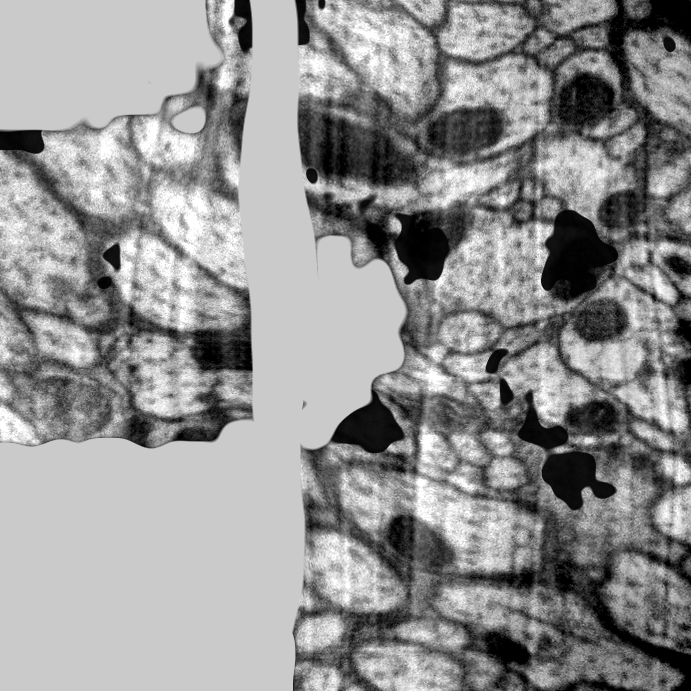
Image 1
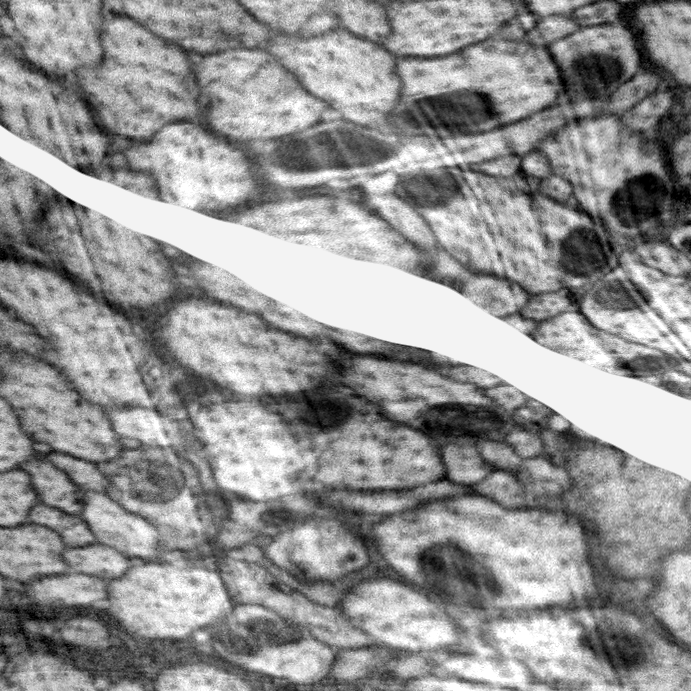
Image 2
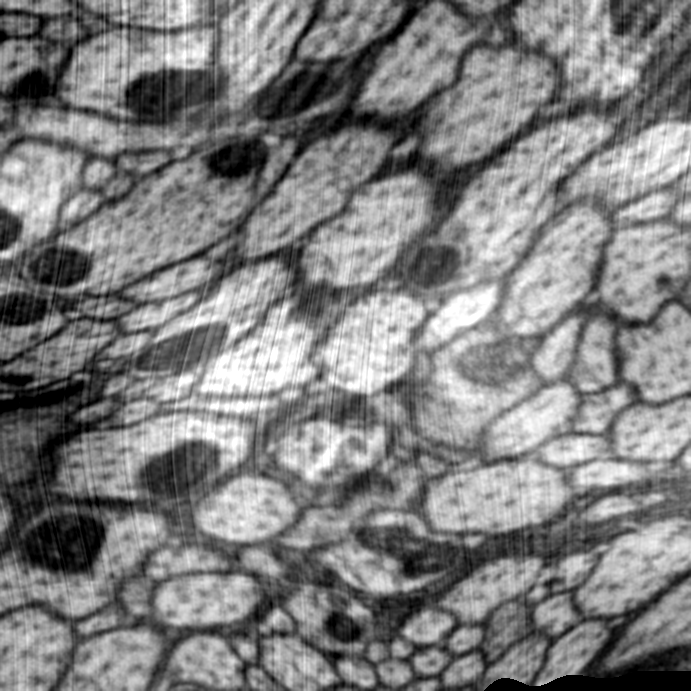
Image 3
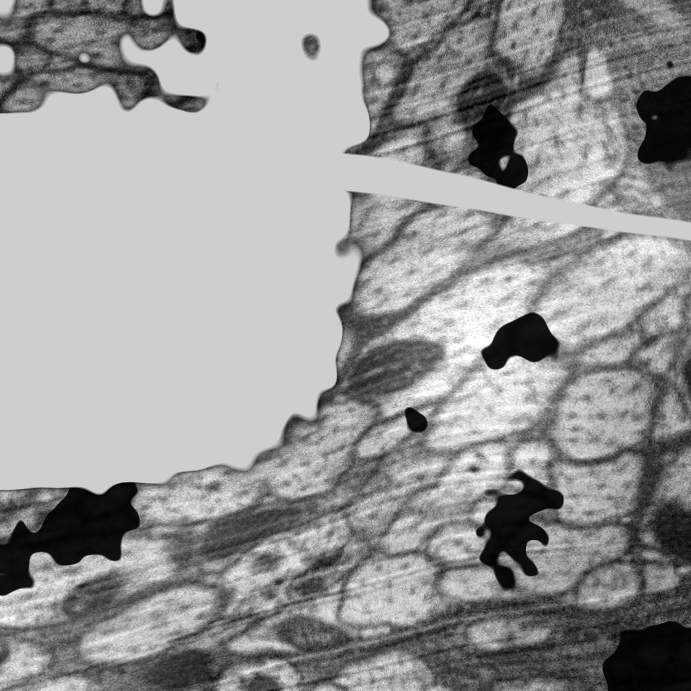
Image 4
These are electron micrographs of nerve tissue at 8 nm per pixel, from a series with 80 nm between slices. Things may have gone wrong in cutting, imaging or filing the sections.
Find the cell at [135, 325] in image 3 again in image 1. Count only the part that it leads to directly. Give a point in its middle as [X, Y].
[478, 368]

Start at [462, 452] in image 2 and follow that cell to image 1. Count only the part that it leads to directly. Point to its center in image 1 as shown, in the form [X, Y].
[434, 450]

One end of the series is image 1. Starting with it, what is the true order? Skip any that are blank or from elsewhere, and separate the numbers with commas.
1, 2, 3, 4

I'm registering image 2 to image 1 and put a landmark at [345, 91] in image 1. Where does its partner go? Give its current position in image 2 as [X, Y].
[304, 112]

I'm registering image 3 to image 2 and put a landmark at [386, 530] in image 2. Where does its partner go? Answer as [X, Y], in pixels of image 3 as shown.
[256, 427]

